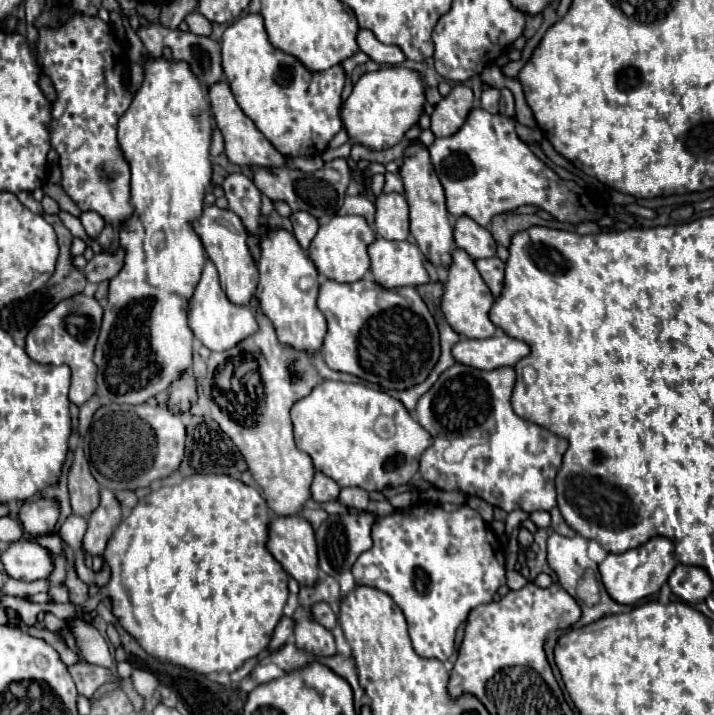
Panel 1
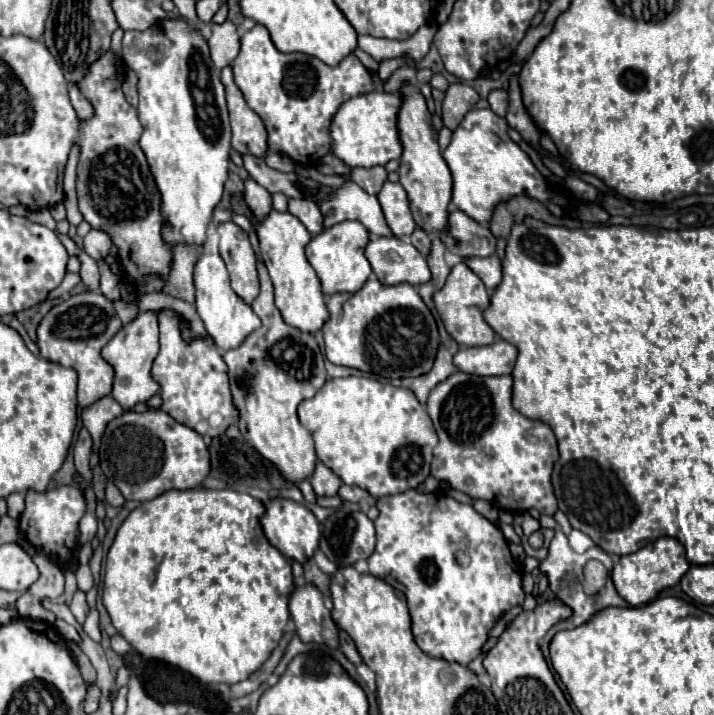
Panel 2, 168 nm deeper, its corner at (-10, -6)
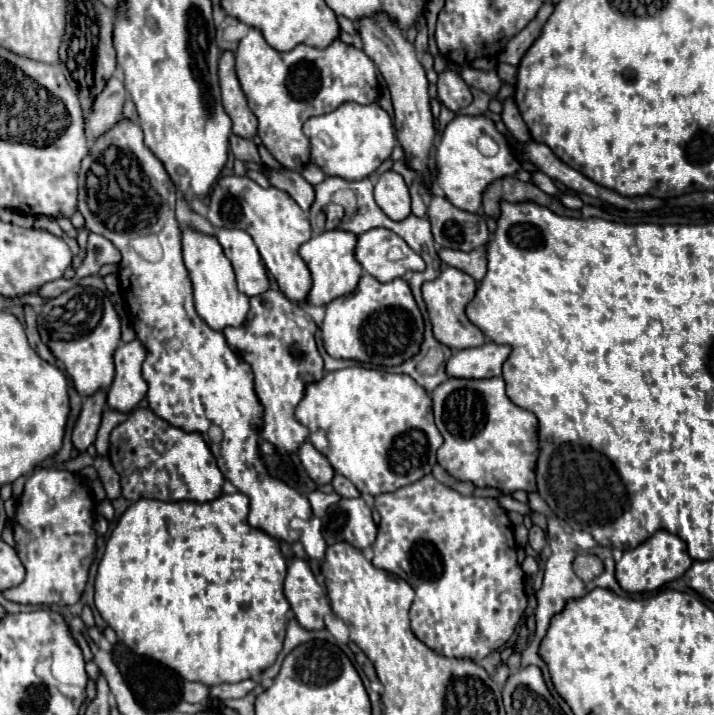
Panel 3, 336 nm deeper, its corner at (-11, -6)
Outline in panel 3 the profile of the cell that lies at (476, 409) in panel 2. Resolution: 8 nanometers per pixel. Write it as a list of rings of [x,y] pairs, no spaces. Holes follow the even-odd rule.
[[[448,378],[432,392],[432,400],[436,426],[444,436],[444,444],[438,450],[438,464],[448,474],[474,482],[478,488],[494,486],[504,492],[536,492],[538,420],[506,396],[502,378]]]

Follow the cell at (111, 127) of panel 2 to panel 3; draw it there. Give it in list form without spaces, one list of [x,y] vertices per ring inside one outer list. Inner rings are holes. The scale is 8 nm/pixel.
[[[124,118],[124,120],[120,120],[114,128],[110,128],[104,136],[98,136],[96,144],[90,148],[90,154],[82,160],[82,170],[80,170],[80,184],[78,184],[78,190],[80,190],[78,210],[80,210],[80,214],[82,214],[84,220],[86,220],[86,228],[88,228],[90,232],[96,232],[96,234],[108,238],[108,240],[110,240],[110,242],[120,250],[120,254],[122,254],[122,262],[120,262],[120,266],[118,266],[118,274],[120,274],[120,292],[122,292],[124,302],[126,302],[126,306],[128,306],[130,320],[132,320],[132,326],[134,326],[134,330],[136,330],[136,338],[138,338],[138,342],[142,342],[142,346],[146,348],[146,360],[144,360],[144,364],[142,364],[142,374],[144,374],[144,380],[148,382],[146,400],[148,400],[148,404],[150,404],[150,410],[156,412],[156,416],[160,416],[160,418],[166,420],[168,424],[172,424],[172,426],[176,426],[176,428],[182,428],[184,432],[198,432],[198,434],[204,436],[206,444],[210,446],[210,450],[212,450],[212,454],[214,454],[214,458],[216,458],[216,462],[218,462],[220,472],[222,472],[222,474],[224,474],[224,476],[226,476],[226,478],[228,478],[228,480],[230,480],[230,482],[232,482],[232,484],[234,484],[242,494],[248,496],[248,500],[250,500],[248,524],[250,524],[252,528],[264,530],[266,534],[270,534],[270,536],[274,536],[274,538],[278,538],[278,540],[284,540],[284,542],[288,542],[288,544],[296,542],[296,540],[300,538],[300,530],[294,530],[294,528],[290,526],[290,520],[292,520],[292,518],[308,520],[308,518],[312,516],[310,502],[308,502],[302,494],[298,494],[294,488],[290,488],[290,486],[284,484],[282,480],[278,480],[278,478],[274,478],[274,476],[268,474],[268,468],[266,468],[266,464],[264,464],[264,460],[262,460],[262,454],[260,454],[262,408],[260,408],[260,400],[256,400],[256,392],[254,392],[254,384],[252,384],[252,370],[248,368],[248,364],[244,364],[244,360],[240,360],[240,356],[236,356],[236,352],[232,352],[232,348],[228,348],[228,342],[224,340],[224,334],[218,332],[218,330],[208,328],[208,324],[206,324],[206,322],[196,314],[196,310],[194,310],[194,302],[192,302],[192,282],[190,282],[188,270],[186,270],[186,266],[184,266],[184,262],[182,262],[180,226],[178,226],[178,220],[176,220],[176,216],[174,216],[176,186],[174,186],[174,182],[170,180],[170,176],[168,176],[164,164],[162,164],[162,162],[160,162],[160,160],[158,160],[158,158],[156,158],[156,156],[146,148],[146,144],[144,144],[144,136],[142,136],[142,128],[140,128],[138,124],[134,124],[134,122],[130,122],[130,120]],[[138,236],[156,236],[156,238],[158,238],[158,244],[160,244],[160,248],[162,248],[162,258],[160,258],[160,262],[148,262],[146,258],[142,258],[142,256],[138,254],[138,250],[132,246],[132,240],[138,238]],[[212,424],[216,424],[216,426],[222,428],[222,442],[218,442],[218,444],[212,442],[212,440],[208,438],[208,426],[212,426]]]

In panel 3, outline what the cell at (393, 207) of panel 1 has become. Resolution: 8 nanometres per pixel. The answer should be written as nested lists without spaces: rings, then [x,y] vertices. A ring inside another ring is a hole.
[[[388,170],[378,176],[374,186],[374,198],[376,204],[384,210],[384,214],[392,220],[402,220],[410,214],[410,194],[404,178]]]

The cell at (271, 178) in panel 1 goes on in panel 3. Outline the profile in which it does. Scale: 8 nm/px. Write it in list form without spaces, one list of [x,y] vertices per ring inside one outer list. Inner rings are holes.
[[[232,134],[230,136],[230,150],[242,162],[258,162],[258,164],[262,162],[260,156],[258,156],[256,144],[252,140],[248,140],[248,138],[240,138],[240,136]]]

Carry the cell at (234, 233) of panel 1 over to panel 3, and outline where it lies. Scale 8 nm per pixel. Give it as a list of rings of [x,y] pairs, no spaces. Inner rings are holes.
[[[226,230],[218,232],[218,240],[224,248],[224,254],[234,266],[238,290],[246,296],[258,296],[270,288],[266,268],[260,260],[260,252],[244,230]]]

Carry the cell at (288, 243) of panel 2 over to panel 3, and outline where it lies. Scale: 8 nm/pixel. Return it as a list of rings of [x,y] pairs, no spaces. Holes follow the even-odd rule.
[[[220,176],[208,196],[208,220],[214,230],[246,230],[254,238],[266,268],[276,278],[284,296],[288,300],[304,304],[312,280],[308,266],[298,256],[298,248],[312,238],[312,228],[308,222],[308,212],[304,212],[284,190],[278,190],[274,186],[262,188],[248,176]]]

